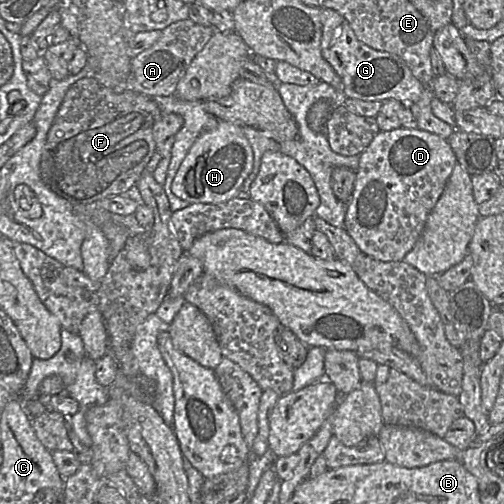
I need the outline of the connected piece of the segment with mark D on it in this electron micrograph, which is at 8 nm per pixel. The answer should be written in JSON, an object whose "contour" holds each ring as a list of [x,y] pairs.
{"contour":[[[419,128],[379,131],[359,155],[344,228],[361,252],[380,261],[401,261],[414,247],[457,164],[448,141]]]}

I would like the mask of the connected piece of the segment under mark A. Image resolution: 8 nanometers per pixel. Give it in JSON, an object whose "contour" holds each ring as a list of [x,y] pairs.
{"contour":[[[189,18],[170,24],[151,47],[131,59],[130,87],[149,96],[174,95],[191,61],[216,31],[213,26],[203,26]]]}

